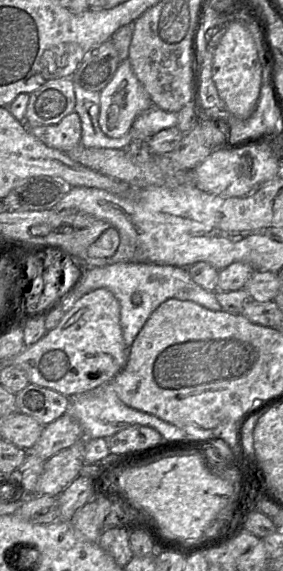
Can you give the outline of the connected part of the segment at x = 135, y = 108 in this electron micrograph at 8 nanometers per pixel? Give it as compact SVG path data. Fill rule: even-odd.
M129 59L123 60L111 81L100 92L100 128L108 137L120 138L129 131L134 120L152 105Z

